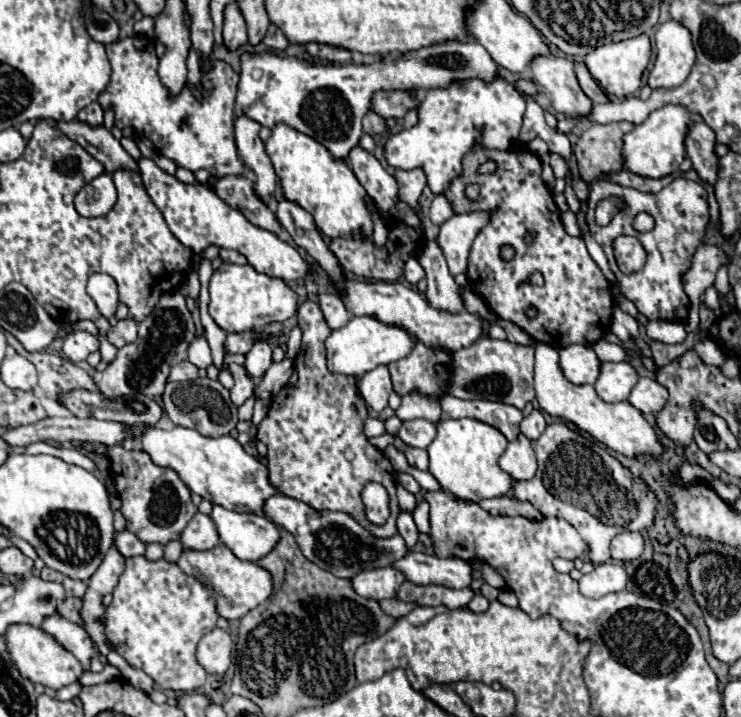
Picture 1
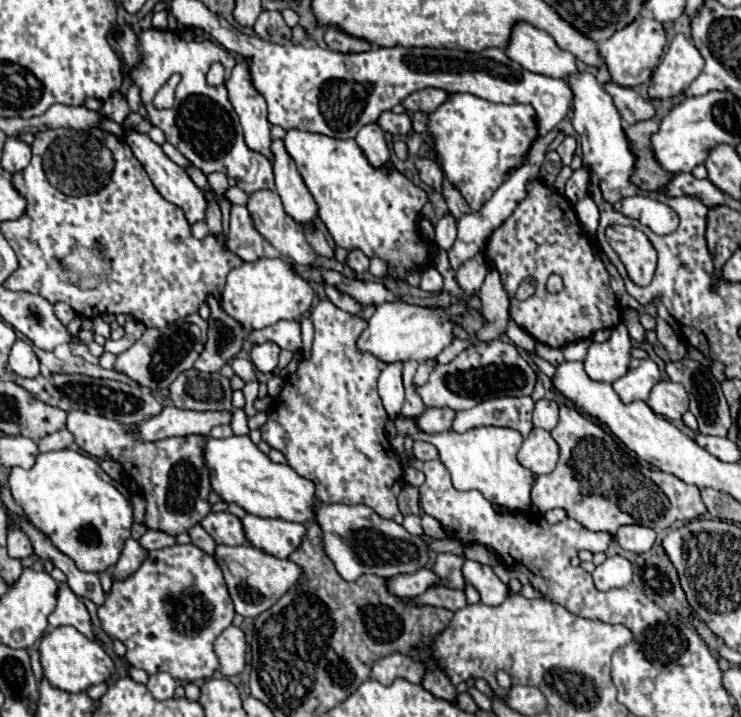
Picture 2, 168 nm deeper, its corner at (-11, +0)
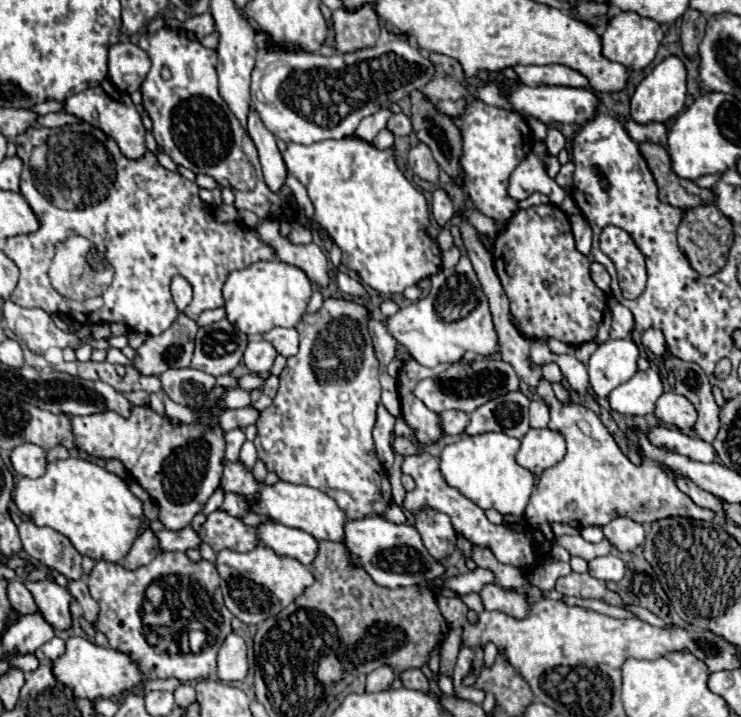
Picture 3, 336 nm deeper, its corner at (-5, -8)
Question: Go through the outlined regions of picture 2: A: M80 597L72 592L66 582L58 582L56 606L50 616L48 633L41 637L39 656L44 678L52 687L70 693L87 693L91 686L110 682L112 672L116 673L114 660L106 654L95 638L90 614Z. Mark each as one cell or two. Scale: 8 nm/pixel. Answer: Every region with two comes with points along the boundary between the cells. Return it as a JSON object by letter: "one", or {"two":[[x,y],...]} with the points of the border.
{"A":{"two":[[49,627],[72,625],[88,637],[95,638]]}}

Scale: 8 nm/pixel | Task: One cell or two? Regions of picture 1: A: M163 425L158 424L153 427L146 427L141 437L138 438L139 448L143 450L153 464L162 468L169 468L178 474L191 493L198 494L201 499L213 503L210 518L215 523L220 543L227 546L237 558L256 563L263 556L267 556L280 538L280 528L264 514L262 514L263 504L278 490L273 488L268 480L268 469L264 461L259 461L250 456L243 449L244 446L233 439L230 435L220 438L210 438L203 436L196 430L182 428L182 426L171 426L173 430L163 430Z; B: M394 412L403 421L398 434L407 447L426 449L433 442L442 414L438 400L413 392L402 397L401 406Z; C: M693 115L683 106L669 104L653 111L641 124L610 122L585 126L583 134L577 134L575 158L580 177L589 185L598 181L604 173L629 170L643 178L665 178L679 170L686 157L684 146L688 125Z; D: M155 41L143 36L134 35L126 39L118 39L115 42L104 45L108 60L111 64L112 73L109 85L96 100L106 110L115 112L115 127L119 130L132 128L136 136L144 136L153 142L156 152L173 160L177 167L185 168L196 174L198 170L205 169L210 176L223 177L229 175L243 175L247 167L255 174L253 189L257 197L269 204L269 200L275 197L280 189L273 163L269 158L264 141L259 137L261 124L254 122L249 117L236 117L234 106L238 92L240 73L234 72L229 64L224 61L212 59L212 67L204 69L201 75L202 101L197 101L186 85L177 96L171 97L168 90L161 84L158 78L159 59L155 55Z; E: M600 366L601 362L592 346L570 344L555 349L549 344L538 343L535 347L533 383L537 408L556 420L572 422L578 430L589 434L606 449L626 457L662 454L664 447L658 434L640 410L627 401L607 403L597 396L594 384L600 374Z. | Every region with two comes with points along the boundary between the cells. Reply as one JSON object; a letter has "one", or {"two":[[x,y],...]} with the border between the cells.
{"A":{"two":[[213,504],[218,503],[234,511],[261,513]]},"B":{"two":[[403,421],[422,418],[435,425]]},"C":{"two":[[634,125],[621,139],[620,156],[624,168]]},"D":{"two":[[236,117],[233,120],[234,141],[237,154],[244,167]]},"E":{"two":[[558,349],[558,366],[560,371],[573,383],[593,385]]}}

